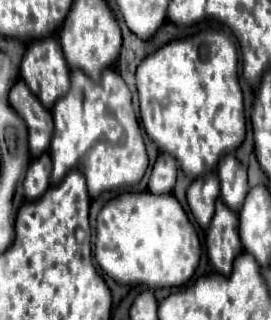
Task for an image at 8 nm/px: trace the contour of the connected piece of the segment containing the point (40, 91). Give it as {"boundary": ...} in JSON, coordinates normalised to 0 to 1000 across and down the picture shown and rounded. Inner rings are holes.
{"boundary":[[[196,116],[137,122],[100,147],[77,247],[166,341],[188,341],[255,284],[255,209]]]}

